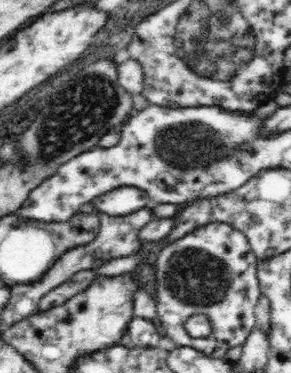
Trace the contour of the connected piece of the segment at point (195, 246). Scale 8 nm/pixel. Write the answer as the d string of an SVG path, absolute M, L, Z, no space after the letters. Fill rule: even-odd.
M211 222L197 227L183 237L167 243L157 257L157 307L156 312L166 336L178 347L194 346L214 357L225 357L229 349L243 345L256 325L254 307L261 297L258 280L258 257L251 250L245 233L229 222ZM191 315L206 315L211 320L213 333L209 337L191 337L185 330L185 321Z

